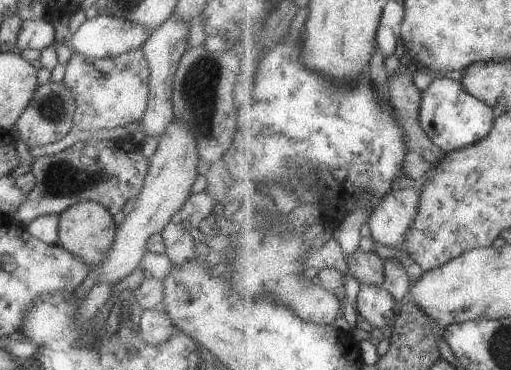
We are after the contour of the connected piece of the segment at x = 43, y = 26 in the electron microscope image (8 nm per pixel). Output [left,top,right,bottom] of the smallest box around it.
[17,18,55,51]

